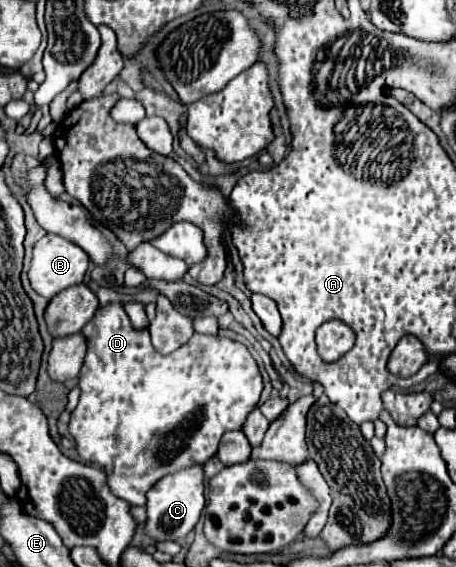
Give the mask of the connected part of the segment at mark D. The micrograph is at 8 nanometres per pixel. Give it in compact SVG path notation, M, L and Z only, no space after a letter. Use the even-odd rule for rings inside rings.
M109 303L107 307L99 307L95 317L83 327L83 335L87 337L87 357L85 357L85 363L81 367L81 375L79 375L79 387L81 387L81 399L79 399L79 405L77 409L71 413L71 421L69 421L69 431L71 435L75 437L75 443L77 443L77 453L83 461L87 463L93 463L97 467L101 467L105 473L107 473L107 479L109 479L109 487L113 491L113 495L117 495L119 499L127 501L127 503L133 503L133 505L145 505L147 499L145 499L145 493L159 481L163 479L165 475L173 473L173 471L179 471L179 469L185 469L189 465L195 465L195 463L205 463L211 455L217 453L217 447L219 447L219 439L223 433L227 431L235 431L235 429L241 429L243 427L243 421L245 417L257 407L257 401L259 401L259 395L263 391L263 381L261 381L261 375L259 375L259 369L257 369L257 363L255 359L251 357L251 353L247 351L245 345L241 343L235 343L231 339L225 339L225 337L213 337L213 335L193 335L191 341L187 341L187 345L179 347L177 351L173 351L169 357L157 353L151 345L151 339L149 339L149 331L135 331L131 327L131 321L123 309L121 303Z

